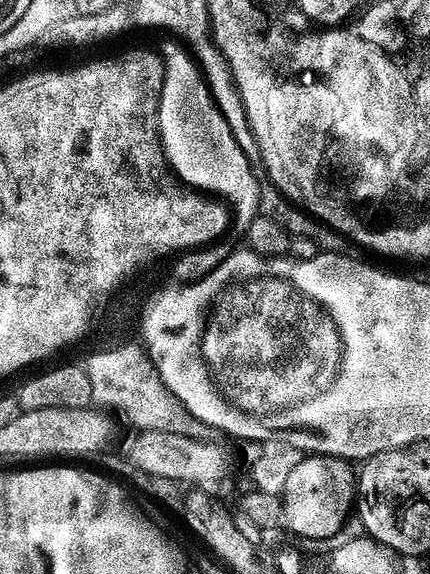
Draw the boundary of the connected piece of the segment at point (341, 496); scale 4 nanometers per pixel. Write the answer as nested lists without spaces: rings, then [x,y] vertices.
[[[304,456],[290,468],[284,491],[279,495],[282,526],[300,538],[332,538],[344,526],[354,506],[357,479],[342,458]]]

